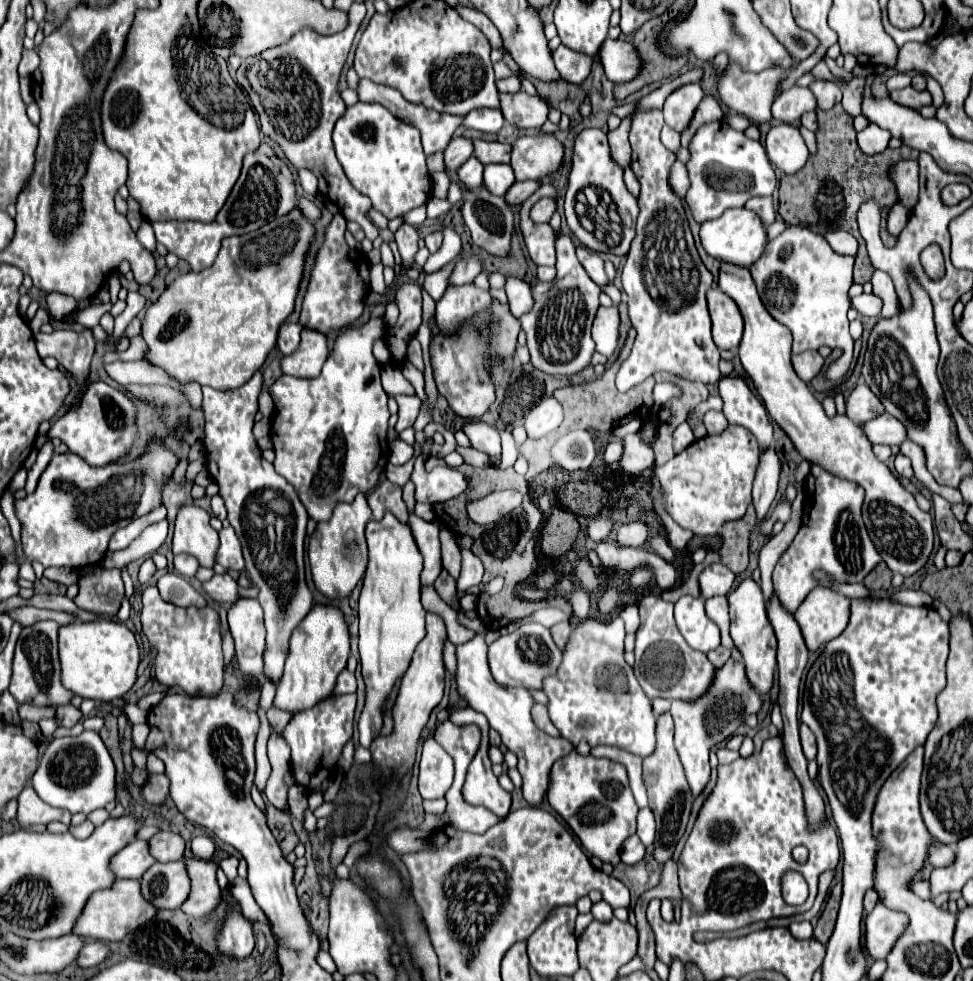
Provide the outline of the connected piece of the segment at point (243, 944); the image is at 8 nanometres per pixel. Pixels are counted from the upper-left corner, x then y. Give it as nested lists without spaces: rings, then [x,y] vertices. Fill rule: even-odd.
[[[229,912],[219,934],[221,934],[221,936],[217,936],[219,948],[227,956],[245,958],[253,952],[255,936],[253,936],[253,930],[251,930],[251,922],[241,918],[241,914]]]

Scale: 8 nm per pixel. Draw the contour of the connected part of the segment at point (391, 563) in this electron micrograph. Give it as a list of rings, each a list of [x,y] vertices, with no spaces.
[[[393,514],[367,524],[369,566],[359,598],[359,652],[365,680],[365,708],[359,718],[359,742],[369,748],[381,734],[383,708],[397,680],[407,672],[417,644],[425,638],[425,608],[419,600],[421,554],[407,524],[399,524]]]

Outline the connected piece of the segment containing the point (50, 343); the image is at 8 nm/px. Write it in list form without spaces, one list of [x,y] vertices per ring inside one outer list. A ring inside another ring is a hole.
[[[53,330],[51,334],[35,334],[39,356],[53,356],[65,370],[83,380],[89,372],[89,362],[95,352],[95,338],[91,330]]]

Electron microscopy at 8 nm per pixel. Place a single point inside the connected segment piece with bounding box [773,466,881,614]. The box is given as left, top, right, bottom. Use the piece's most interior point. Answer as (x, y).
(832, 539)

